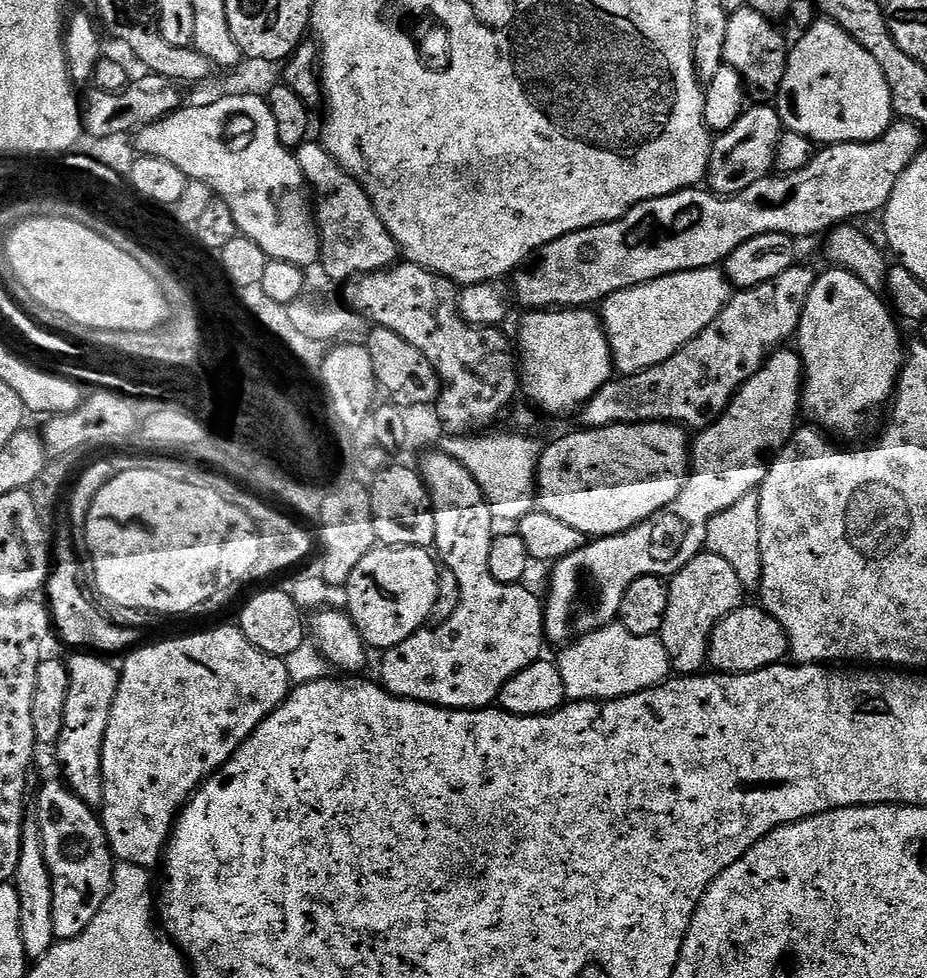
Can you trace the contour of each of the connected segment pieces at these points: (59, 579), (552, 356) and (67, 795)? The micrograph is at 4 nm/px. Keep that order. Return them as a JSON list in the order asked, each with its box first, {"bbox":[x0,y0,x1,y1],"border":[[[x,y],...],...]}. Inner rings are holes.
[{"bbox":[46,522,141,654],"border":[[[67,522],[55,525],[54,560],[55,563],[51,565],[48,573],[46,604],[50,609],[51,621],[58,636],[60,632],[61,638],[72,647],[72,650],[87,650],[92,654],[108,654],[104,652],[124,654],[135,649],[141,643],[139,634],[124,624],[115,624],[114,621],[107,620],[88,601],[89,593],[80,583],[80,565],[76,559],[76,547],[72,541],[72,525]]]},{"bbox":[518,308,614,412],"border":[[[558,308],[555,310],[528,310],[523,313],[524,317],[520,320],[520,344],[518,340],[518,371],[520,373],[520,388],[522,396],[528,400],[533,400],[538,407],[544,412],[572,412],[588,403],[590,398],[594,398],[594,394],[598,394],[598,390],[602,390],[602,386],[606,386],[608,381],[613,379],[614,365],[612,362],[612,351],[608,348],[608,337],[604,335],[604,325],[601,317],[596,316],[595,311],[588,308]]]},{"bbox":[40,780,114,941],"border":[[[52,780],[40,792],[41,842],[44,847],[45,862],[53,884],[53,934],[57,941],[73,940],[94,922],[94,914],[102,910],[106,898],[112,893],[112,870],[114,857],[108,846],[108,835],[104,832],[101,817],[82,798],[75,796],[67,783]]]}]

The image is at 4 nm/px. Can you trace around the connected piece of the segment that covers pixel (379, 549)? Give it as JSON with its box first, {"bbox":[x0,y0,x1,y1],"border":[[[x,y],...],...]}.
{"bbox":[347,546,440,650],"border":[[[377,546],[358,563],[347,582],[347,613],[369,649],[387,650],[421,631],[436,612],[440,589],[438,560],[426,548]]]}

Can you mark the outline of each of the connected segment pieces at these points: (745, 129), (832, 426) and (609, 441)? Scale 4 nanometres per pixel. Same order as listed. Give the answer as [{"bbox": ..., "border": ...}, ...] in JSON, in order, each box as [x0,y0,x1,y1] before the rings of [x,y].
[{"bbox":[706,102,782,196],"border":[[[760,102],[740,115],[730,130],[719,133],[712,141],[712,153],[708,163],[706,184],[718,196],[733,196],[746,186],[754,186],[773,171],[776,163],[776,147],[780,141],[782,125],[775,107]]]},{"bbox":[798,266,906,442],"border":[[[832,266],[827,270],[829,272],[821,271],[817,275],[800,319],[798,351],[800,361],[804,363],[802,412],[805,417],[808,415],[812,419],[809,421],[815,427],[825,433],[833,437],[845,436],[848,439],[845,441],[852,442],[855,436],[863,434],[868,415],[878,411],[884,403],[885,407],[893,399],[896,384],[900,381],[900,370],[904,366],[906,344],[900,341],[900,332],[892,321],[893,313],[881,293],[870,290],[866,282],[845,268]]]},{"bbox":[536,422,690,538],"border":[[[654,422],[653,424],[615,424],[605,428],[589,428],[572,432],[569,436],[564,436],[561,440],[556,440],[552,445],[545,447],[540,453],[540,468],[536,472],[536,495],[538,497],[539,511],[551,514],[553,518],[558,518],[558,522],[567,522],[569,526],[574,526],[574,530],[582,530],[586,538],[599,538],[602,536],[613,536],[619,532],[630,530],[638,526],[643,520],[648,520],[656,512],[661,512],[678,494],[682,494],[682,486],[688,480],[690,471],[690,436],[679,424],[663,424]]]}]

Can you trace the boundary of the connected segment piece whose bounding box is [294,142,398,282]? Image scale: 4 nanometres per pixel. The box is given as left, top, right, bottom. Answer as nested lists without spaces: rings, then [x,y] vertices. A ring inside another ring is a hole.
[[[312,143],[301,144],[295,149],[294,155],[304,175],[304,183],[308,185],[314,197],[314,219],[320,238],[319,267],[324,267],[325,274],[332,280],[340,280],[339,282],[355,280],[358,276],[392,267],[397,263],[398,249],[390,230],[386,230],[382,218],[378,218],[372,199],[366,194],[364,187],[325,150],[323,143]]]

